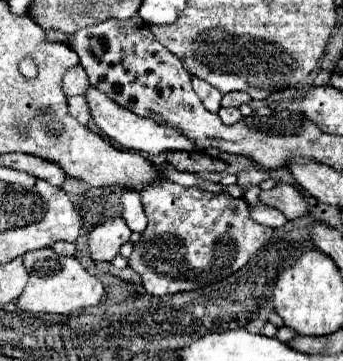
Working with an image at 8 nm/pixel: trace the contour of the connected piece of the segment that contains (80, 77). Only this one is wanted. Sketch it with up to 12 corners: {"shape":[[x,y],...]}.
{"shape":[[76,65],[64,75],[68,97],[84,95],[88,87],[86,71]]}

